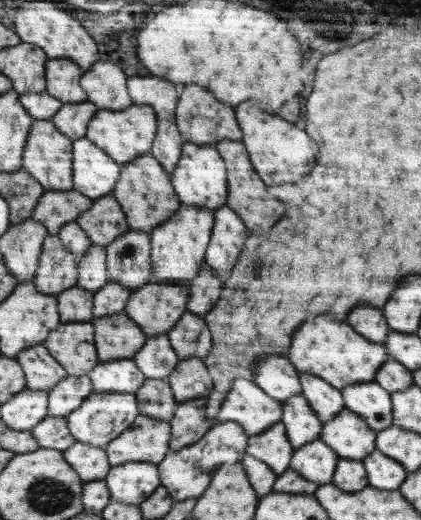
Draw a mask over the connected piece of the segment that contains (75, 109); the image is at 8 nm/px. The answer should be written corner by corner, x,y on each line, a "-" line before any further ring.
89,100
80,104
63,104
51,122
58,131
75,141
85,136
94,114
97,114
97,108

